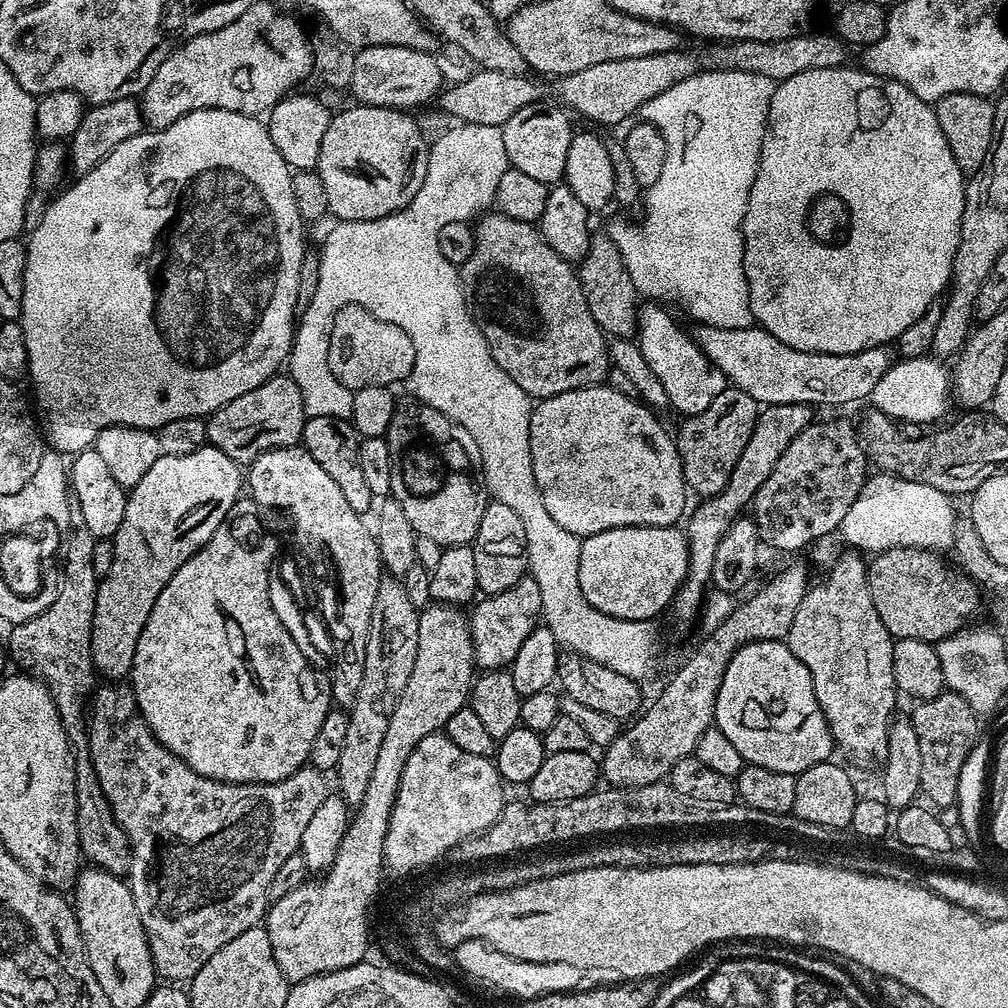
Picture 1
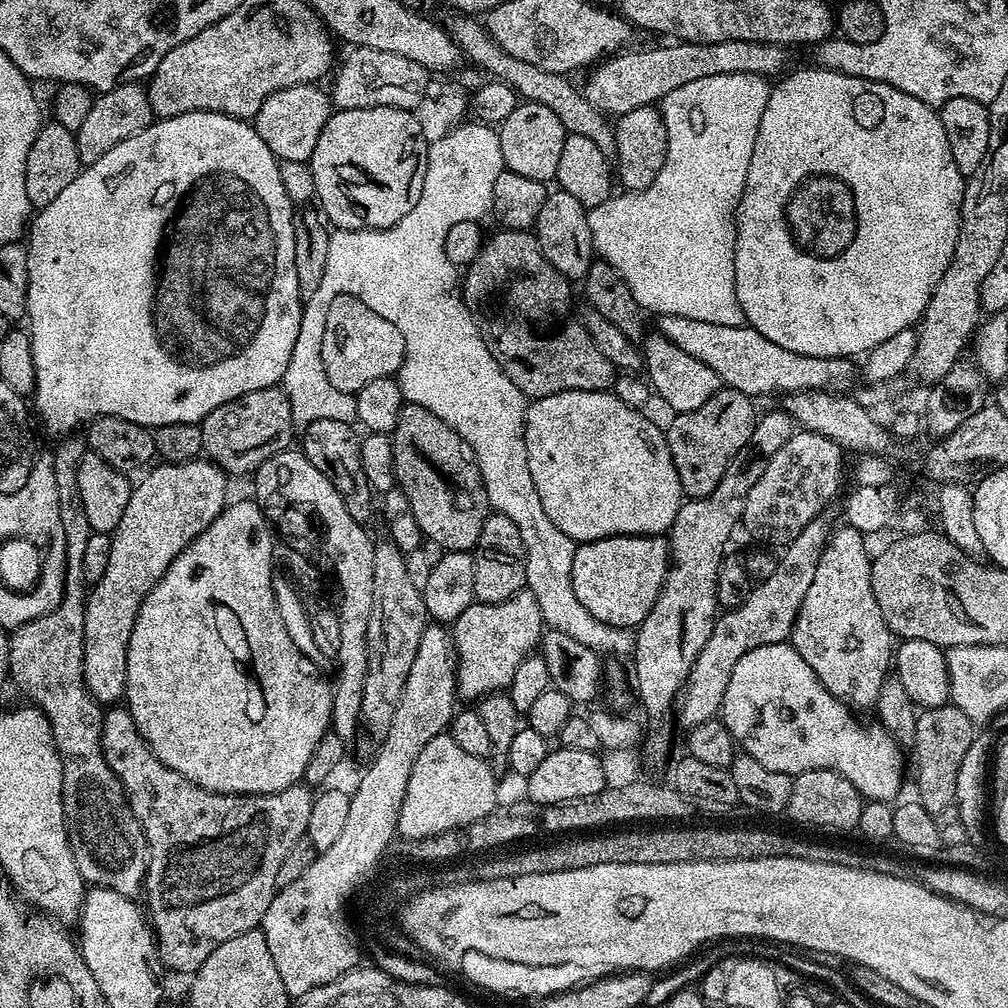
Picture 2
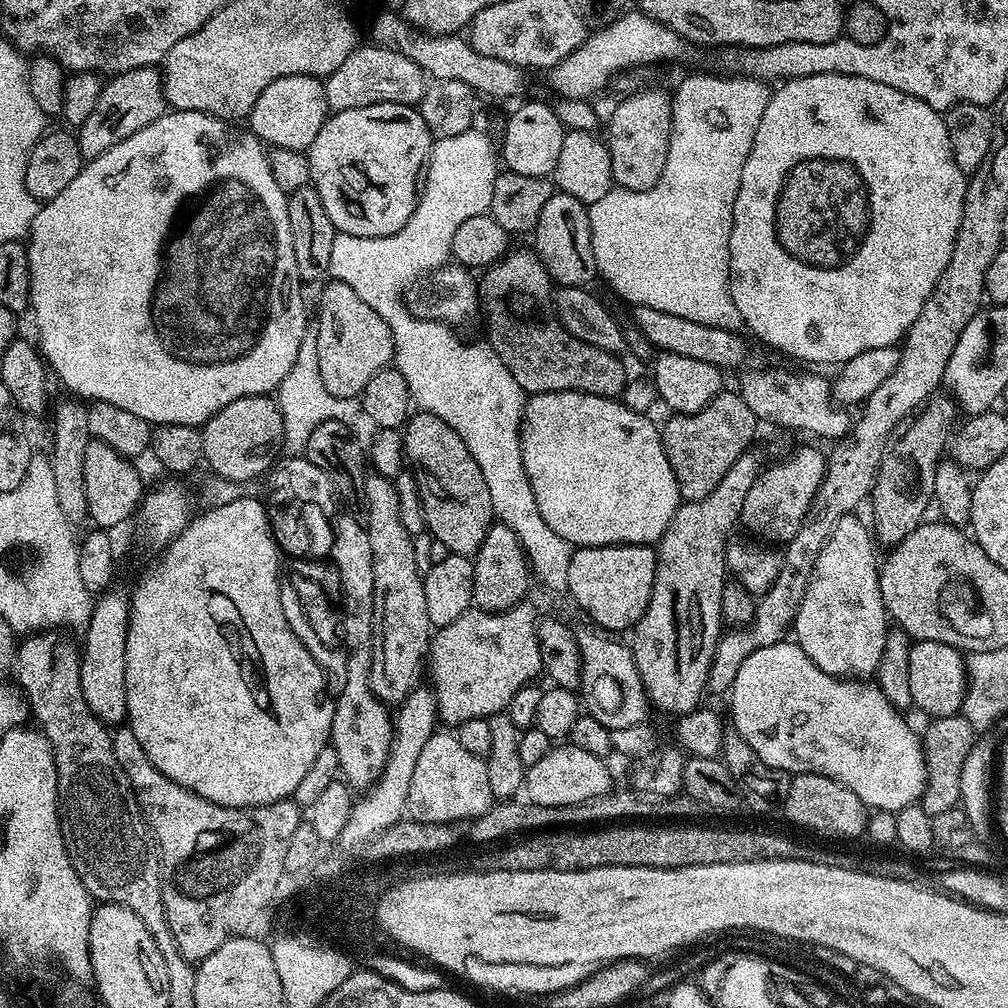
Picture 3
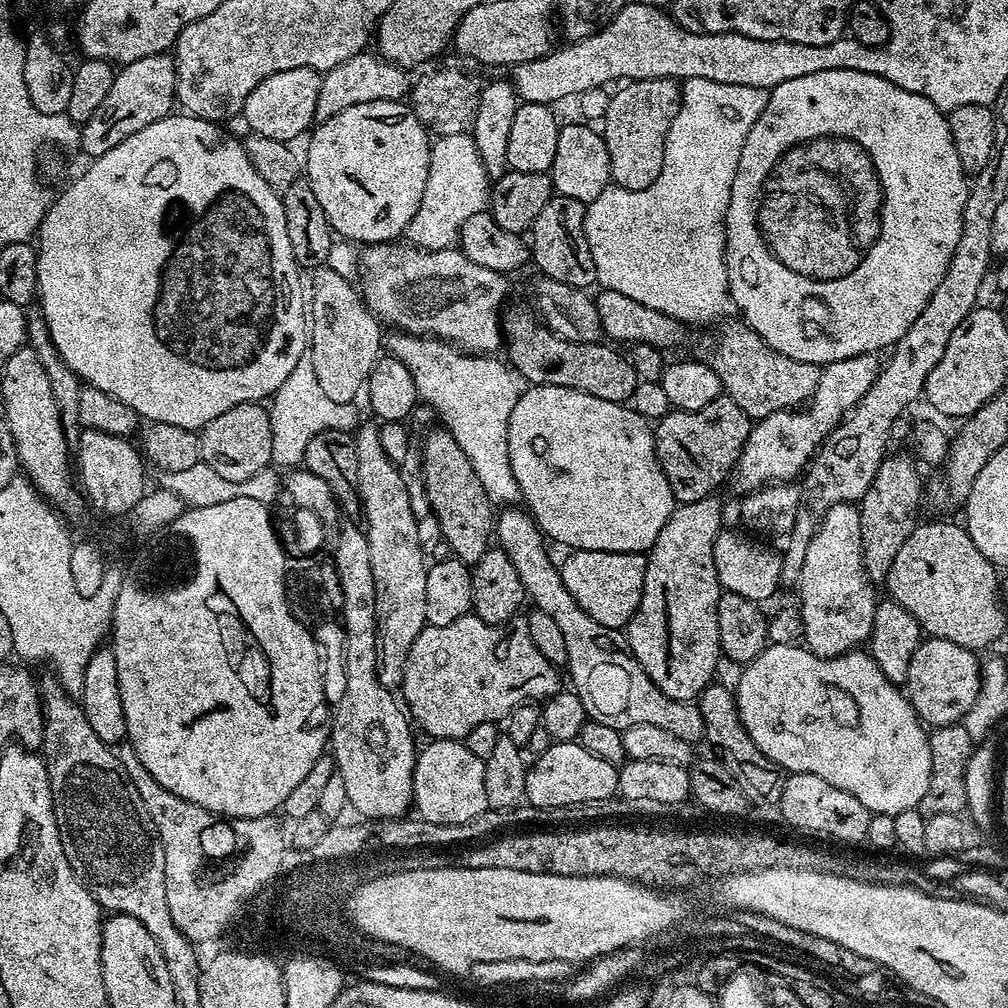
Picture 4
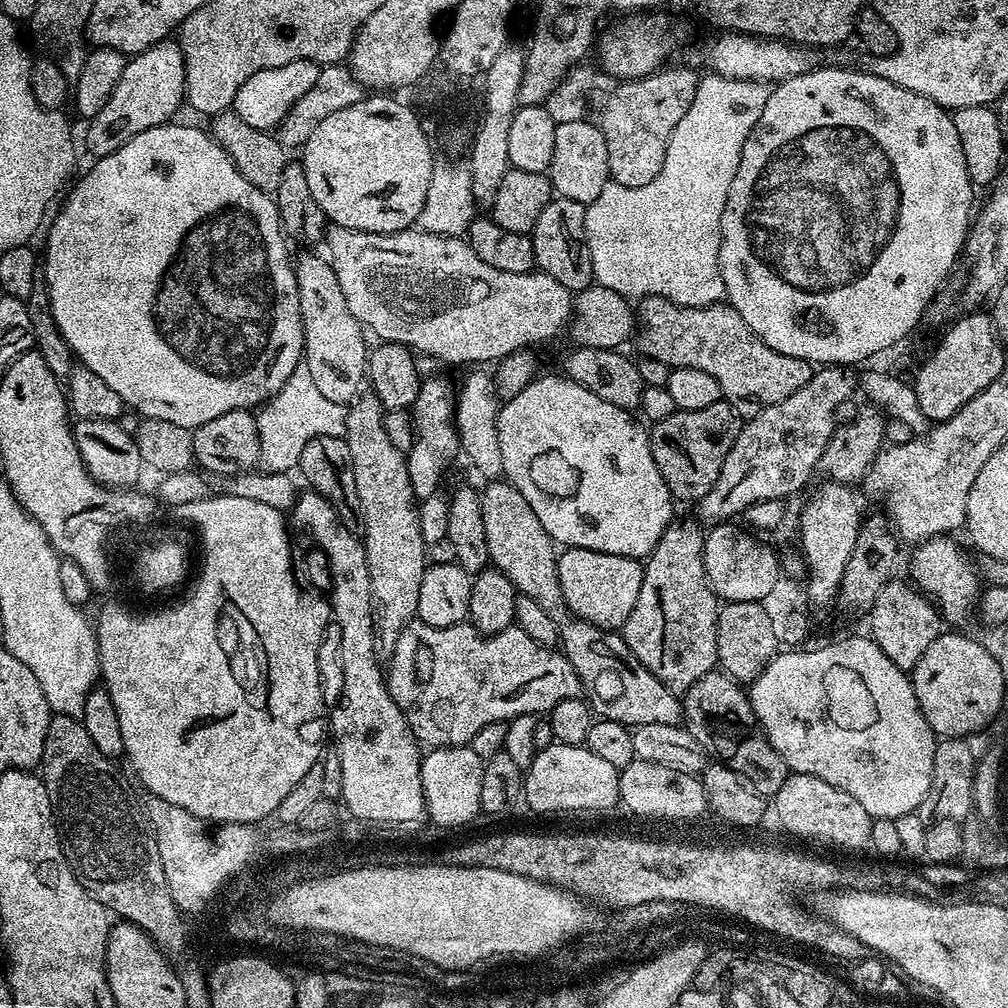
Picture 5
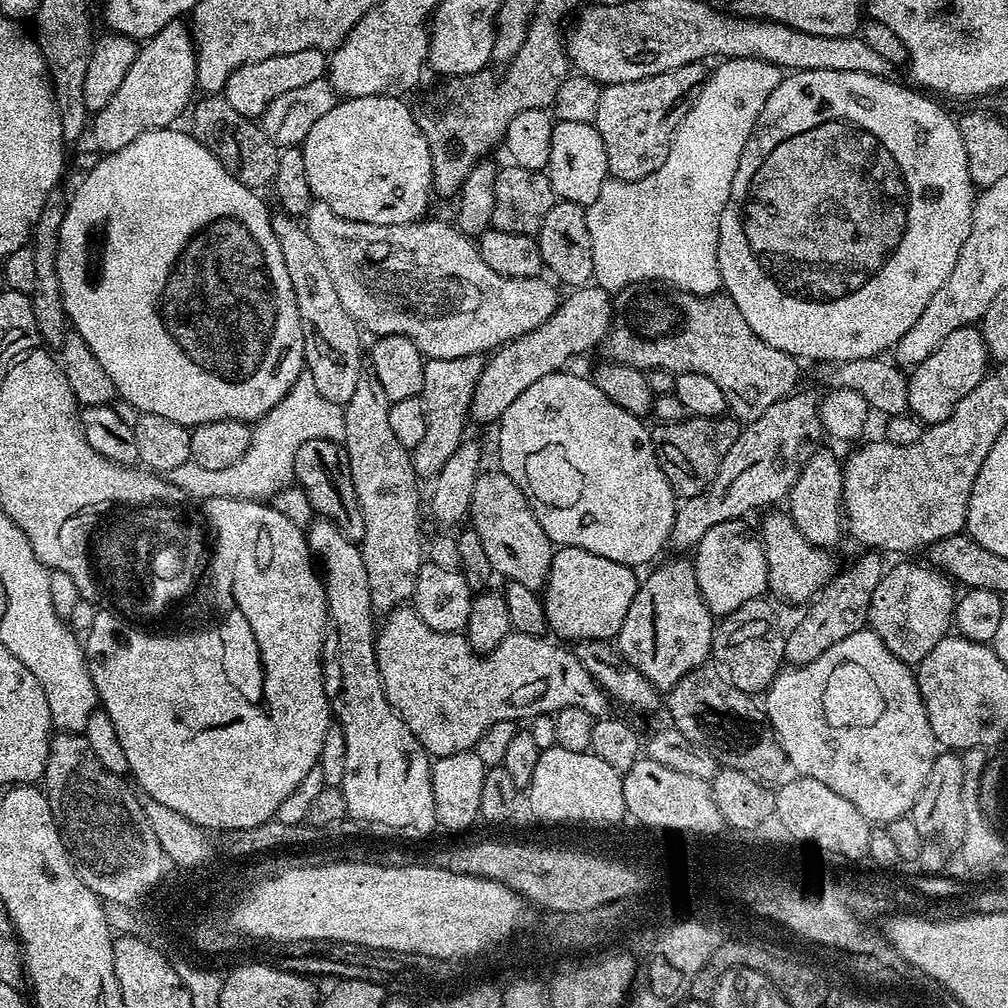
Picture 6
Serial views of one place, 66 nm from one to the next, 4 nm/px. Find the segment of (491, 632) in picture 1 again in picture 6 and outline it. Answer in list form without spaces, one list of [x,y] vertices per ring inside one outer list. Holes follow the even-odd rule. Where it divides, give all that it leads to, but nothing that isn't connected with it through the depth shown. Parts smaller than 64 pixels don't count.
[[[397,606],[383,620],[384,625],[381,623],[376,633],[376,661],[380,677],[384,679],[384,693],[393,708],[399,712],[402,722],[410,726],[414,738],[418,738],[429,757],[473,751],[478,738],[482,738],[482,734],[486,734],[486,730],[490,730],[494,722],[523,722],[533,716],[561,712],[570,706],[586,710],[586,714],[593,718],[609,715],[608,693],[596,683],[590,670],[582,666],[575,651],[555,639],[513,630],[506,638],[502,638],[502,642],[492,652],[481,654],[471,648],[464,632],[430,630],[430,626],[422,622],[416,609],[411,606]]]

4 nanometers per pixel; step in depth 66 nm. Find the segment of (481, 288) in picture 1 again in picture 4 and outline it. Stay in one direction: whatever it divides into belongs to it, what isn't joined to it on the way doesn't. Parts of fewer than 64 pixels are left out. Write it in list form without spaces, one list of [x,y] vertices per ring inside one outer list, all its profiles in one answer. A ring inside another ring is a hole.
[[[505,307],[502,312],[502,340],[508,344],[506,360],[515,375],[529,385],[566,386],[570,390],[582,390],[582,394],[594,394],[594,398],[606,398],[606,402],[623,404],[631,401],[637,378],[634,366],[611,343],[579,344],[558,338],[548,325],[538,319],[535,311]]]

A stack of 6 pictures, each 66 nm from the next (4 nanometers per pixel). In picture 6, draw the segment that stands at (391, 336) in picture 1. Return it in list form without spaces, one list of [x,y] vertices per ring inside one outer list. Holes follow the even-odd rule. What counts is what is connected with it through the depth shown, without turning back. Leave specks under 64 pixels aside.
[[[276,214],[272,217],[272,225],[278,238],[278,250],[282,250],[282,262],[286,262],[286,274],[290,274],[290,286],[294,286],[298,302],[306,370],[324,397],[335,404],[346,405],[354,394],[358,374],[362,371],[361,329],[352,321],[350,314],[346,314],[346,306],[342,306],[334,290],[330,270],[326,270],[326,262],[322,262],[318,246],[314,246],[314,238],[310,238],[303,223],[287,214]]]

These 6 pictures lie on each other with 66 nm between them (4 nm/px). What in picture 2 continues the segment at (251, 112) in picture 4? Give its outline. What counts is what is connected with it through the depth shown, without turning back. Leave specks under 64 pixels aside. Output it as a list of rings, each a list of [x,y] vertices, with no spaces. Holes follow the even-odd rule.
[[[299,84],[278,90],[262,102],[262,110],[254,117],[258,138],[270,146],[272,153],[281,162],[308,162],[318,146],[318,134],[331,118],[334,105],[329,93],[316,84]]]

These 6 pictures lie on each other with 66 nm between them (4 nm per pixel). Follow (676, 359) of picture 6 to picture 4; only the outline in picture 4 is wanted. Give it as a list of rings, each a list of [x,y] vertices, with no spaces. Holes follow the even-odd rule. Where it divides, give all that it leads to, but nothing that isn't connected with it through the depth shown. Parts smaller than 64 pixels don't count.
[[[729,319],[724,326],[712,340],[710,363],[714,374],[718,374],[723,391],[738,402],[738,406],[742,406],[748,417],[753,421],[761,420],[775,412],[795,409],[811,400],[818,386],[821,365],[786,358],[786,354],[762,342],[759,334],[739,319]]]

